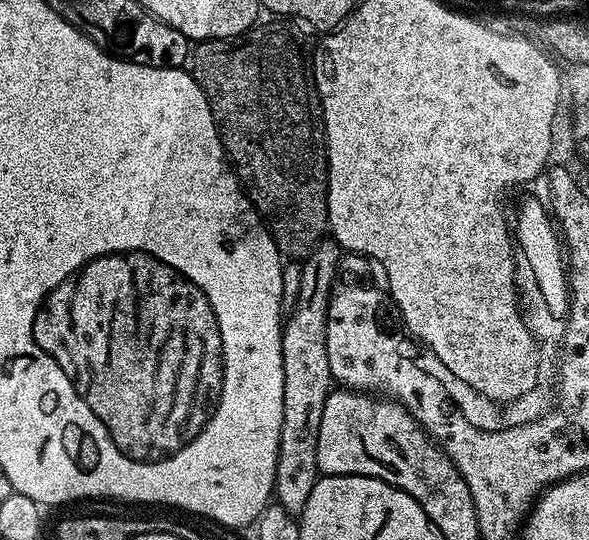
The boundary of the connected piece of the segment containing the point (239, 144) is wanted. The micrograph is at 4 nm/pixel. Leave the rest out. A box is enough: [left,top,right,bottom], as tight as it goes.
[189,24,329,259]

